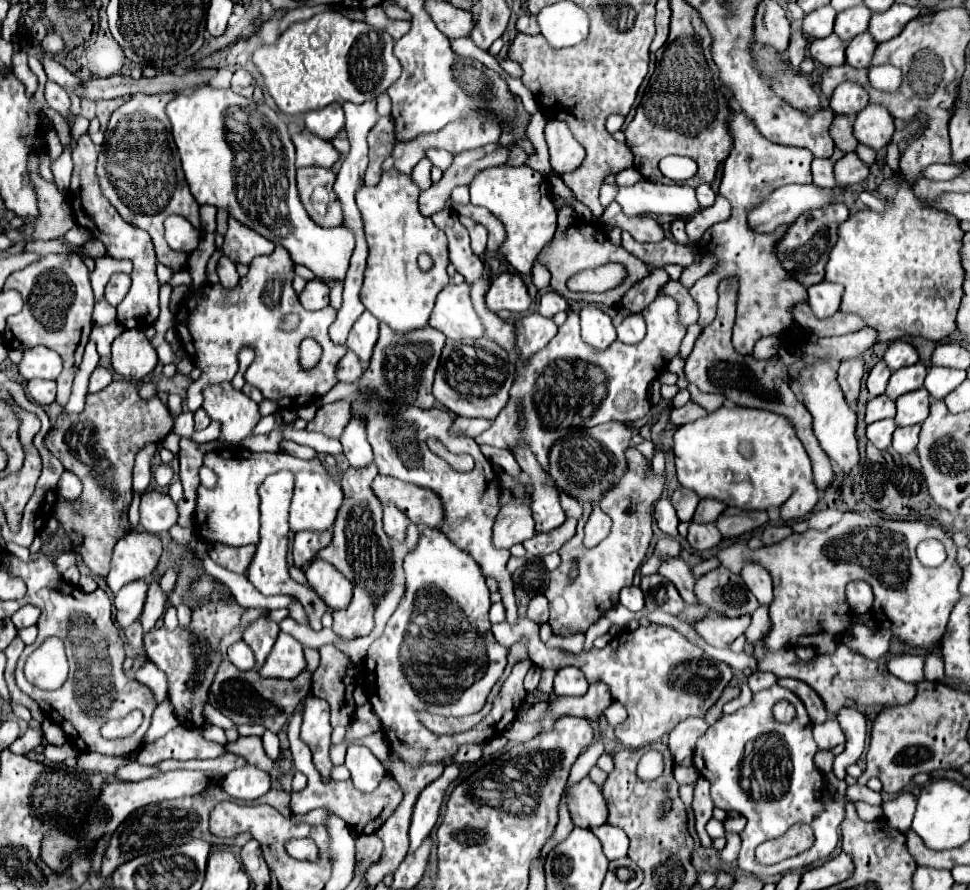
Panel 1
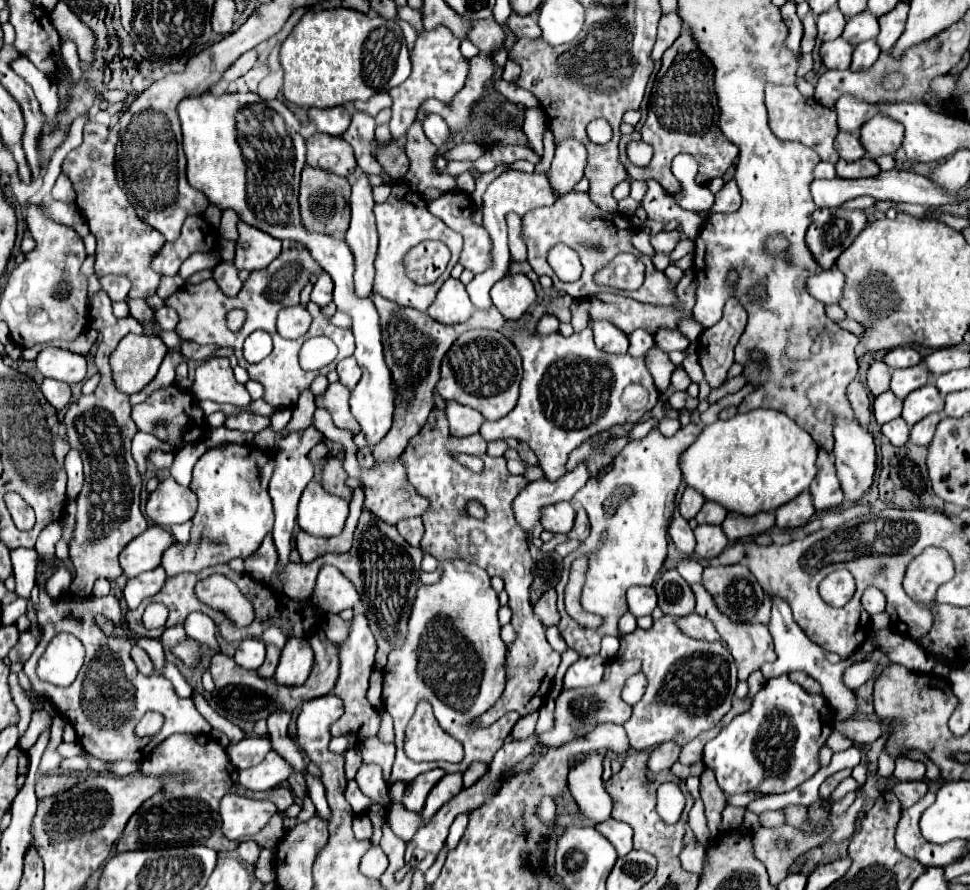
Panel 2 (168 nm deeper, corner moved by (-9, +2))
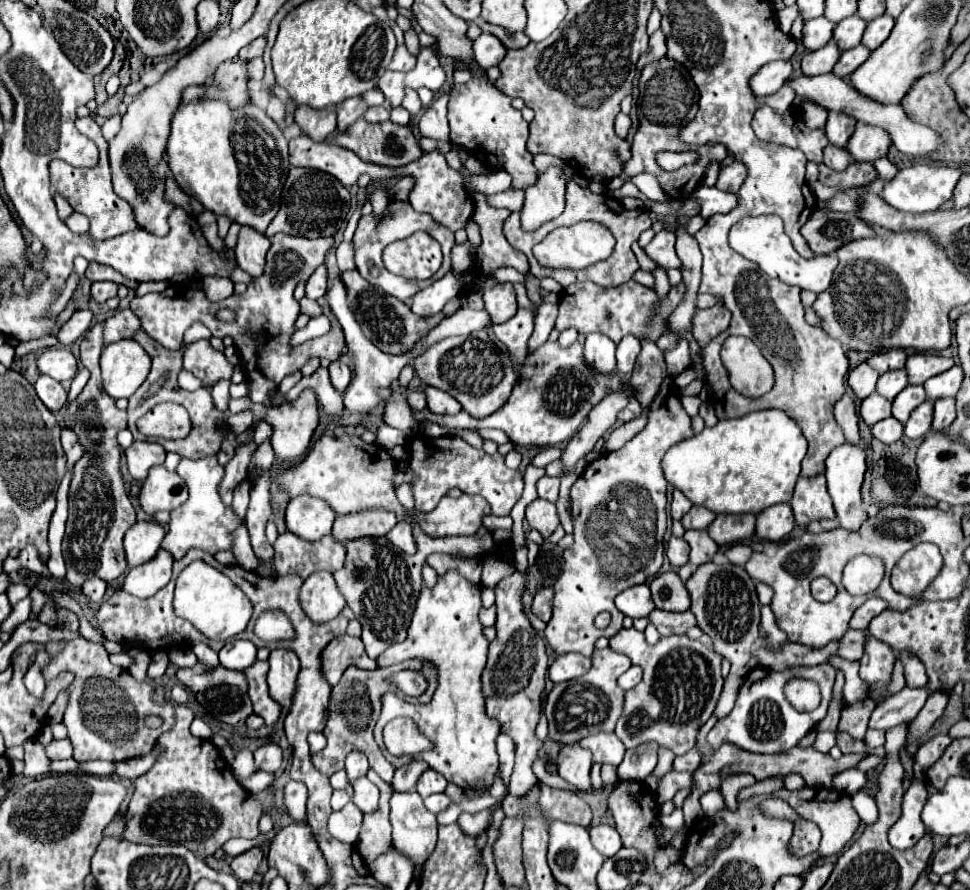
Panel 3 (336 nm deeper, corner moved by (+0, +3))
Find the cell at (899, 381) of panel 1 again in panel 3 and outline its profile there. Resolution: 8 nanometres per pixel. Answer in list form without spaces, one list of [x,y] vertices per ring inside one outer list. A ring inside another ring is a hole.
[[[904,369],[888,371],[888,373],[880,375],[880,379],[876,383],[876,393],[880,393],[882,397],[892,401],[906,385],[908,385],[908,379],[906,379],[906,371]]]

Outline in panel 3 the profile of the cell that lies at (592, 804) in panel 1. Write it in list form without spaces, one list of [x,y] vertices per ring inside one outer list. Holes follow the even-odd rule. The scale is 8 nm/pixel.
[[[564,745],[558,753],[558,775],[572,783],[574,787],[588,791],[590,789],[590,767],[592,767],[592,753],[582,749],[580,745]]]

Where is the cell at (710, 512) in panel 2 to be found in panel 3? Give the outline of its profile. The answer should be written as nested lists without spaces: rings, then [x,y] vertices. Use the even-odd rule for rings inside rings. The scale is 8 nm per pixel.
[[[694,505],[684,517],[682,517],[682,525],[684,529],[706,529],[712,521],[714,521],[714,513],[708,511],[706,507],[698,507]]]

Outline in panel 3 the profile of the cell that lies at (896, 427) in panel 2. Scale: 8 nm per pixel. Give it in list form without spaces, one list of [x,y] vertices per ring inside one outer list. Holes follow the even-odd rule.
[[[888,417],[888,419],[882,419],[880,423],[876,423],[872,427],[872,435],[876,439],[880,439],[882,443],[890,445],[890,443],[896,443],[900,437],[902,437],[902,431],[904,431],[904,425],[898,423],[894,417]]]

